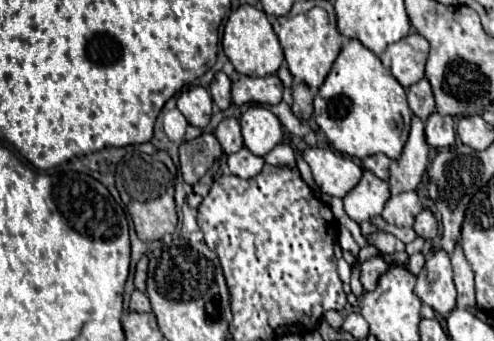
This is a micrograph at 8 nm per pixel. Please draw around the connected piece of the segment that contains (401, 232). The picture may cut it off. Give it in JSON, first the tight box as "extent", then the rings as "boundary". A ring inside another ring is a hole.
{"extent":[386,225,416,243],"boundary":[[[386,225],[386,231],[390,231],[392,235],[396,235],[402,243],[410,243],[416,239],[416,231],[414,229],[406,229],[406,227],[390,227]]]}

